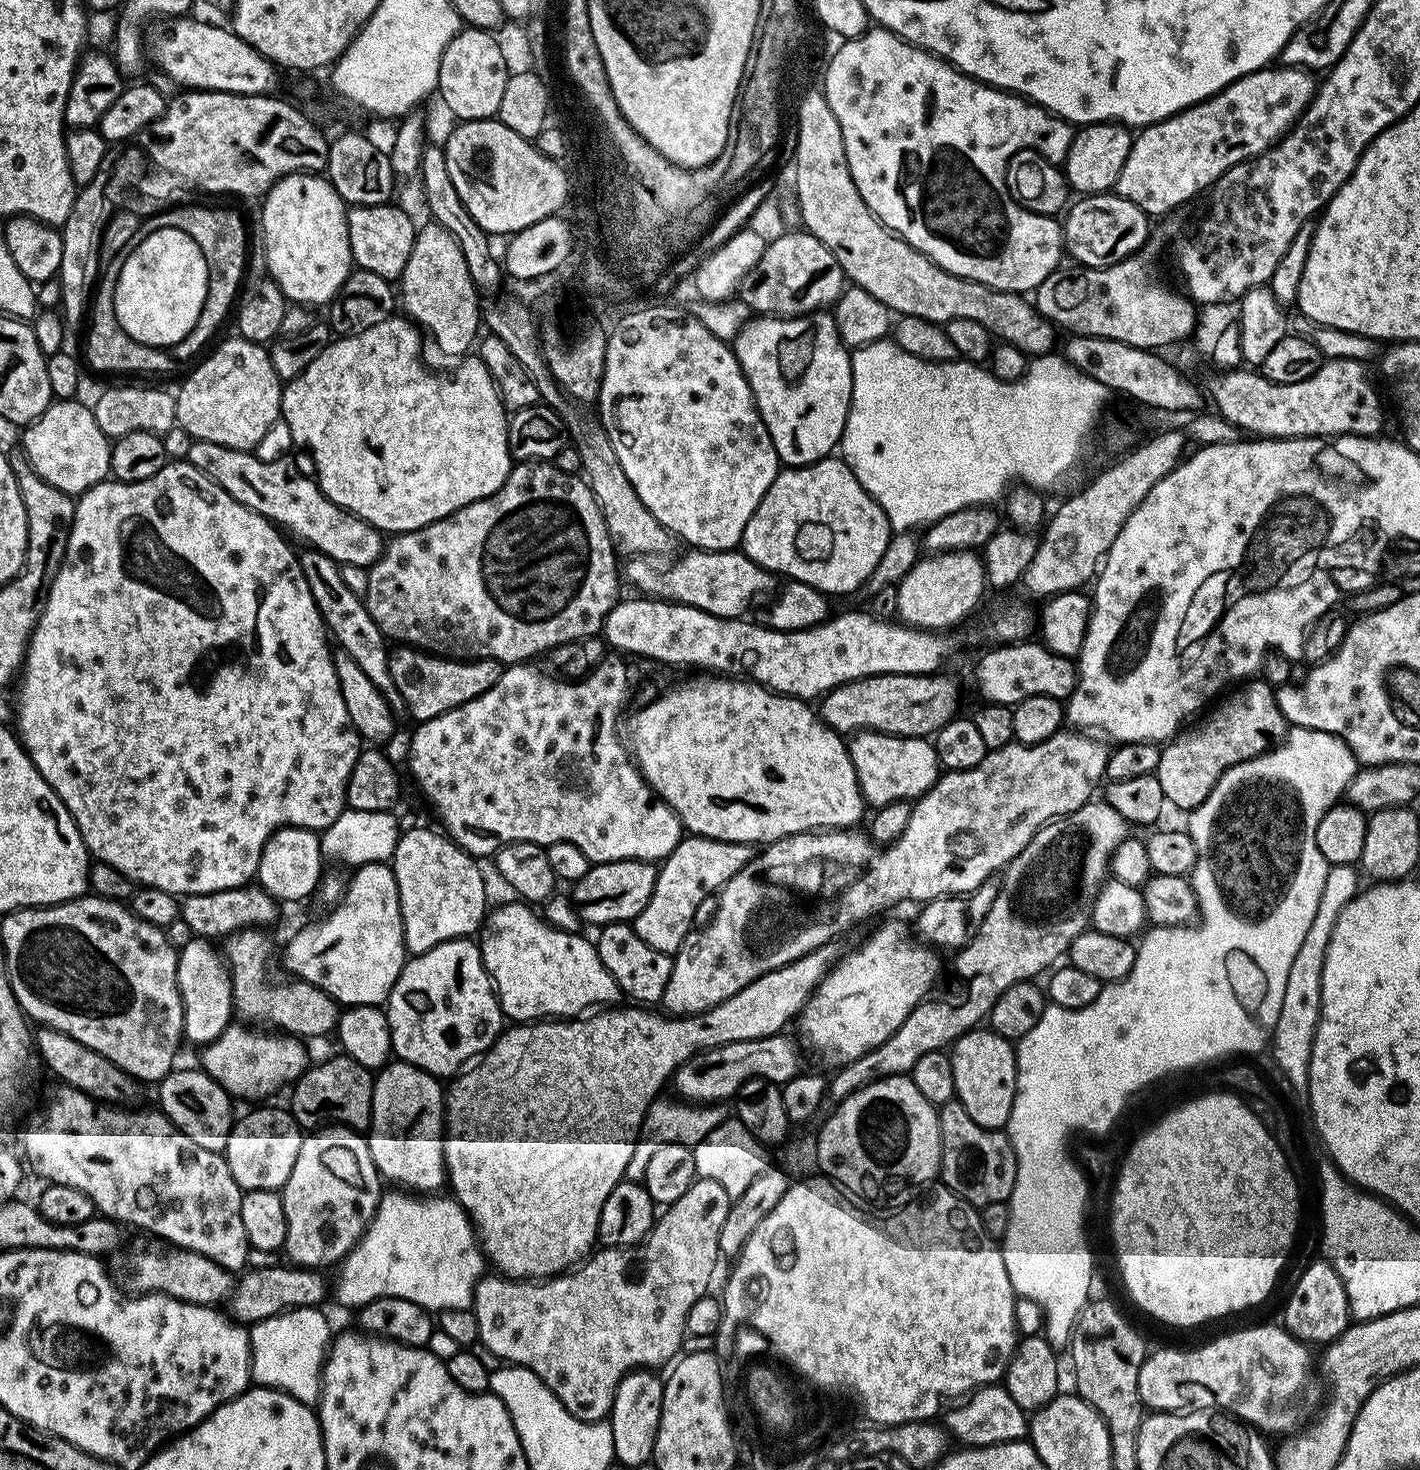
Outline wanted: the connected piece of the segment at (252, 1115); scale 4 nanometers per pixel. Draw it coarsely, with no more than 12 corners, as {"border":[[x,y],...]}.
{"border":[[256,1106],[222,1153],[244,1192],[283,1189],[305,1133]]}

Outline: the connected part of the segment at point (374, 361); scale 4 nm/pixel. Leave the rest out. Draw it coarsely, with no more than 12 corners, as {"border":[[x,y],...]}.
{"border":[[393,314],[280,393],[339,508],[413,532],[494,495],[510,412]]}

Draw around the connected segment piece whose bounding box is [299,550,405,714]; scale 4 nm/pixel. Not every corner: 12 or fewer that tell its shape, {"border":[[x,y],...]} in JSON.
{"border":[[299,557],[325,629],[386,698],[405,711],[388,665],[389,641],[341,565]]}

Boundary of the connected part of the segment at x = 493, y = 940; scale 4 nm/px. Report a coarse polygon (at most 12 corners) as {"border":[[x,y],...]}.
{"border":[[529,905],[487,913],[480,960],[509,1021],[576,1018],[620,987],[591,939]]}

